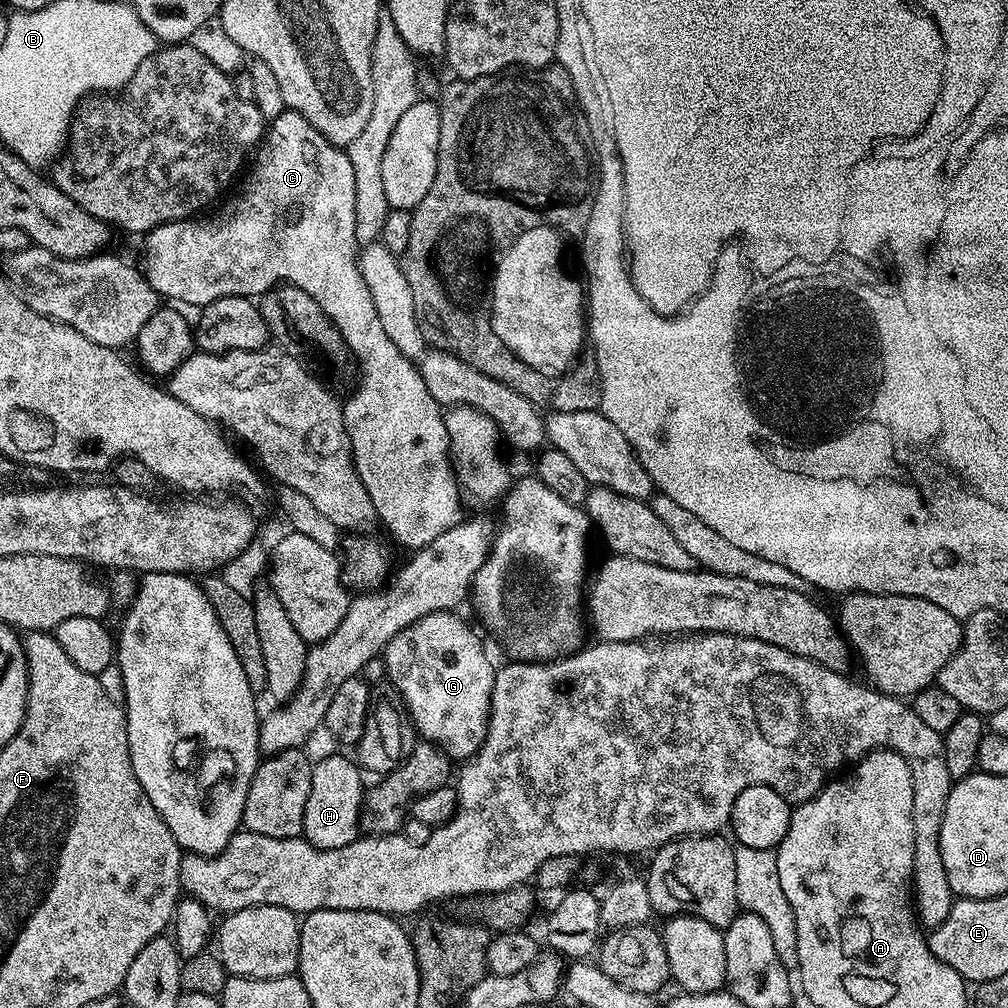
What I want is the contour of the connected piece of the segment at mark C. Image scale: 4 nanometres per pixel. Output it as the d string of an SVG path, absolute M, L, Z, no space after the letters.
M286 110L281 116L274 118L267 125L264 139L259 145L251 164L247 169L247 172L249 171L248 177L246 177L247 172L243 177L243 180L245 180L244 185L240 188L240 193L233 200L226 201L213 216L200 214L195 218L175 220L169 224L163 224L152 229L151 232L143 237L144 264L142 263L142 271L144 276L150 282L152 289L161 298L168 299L169 296L172 299L169 301L179 302L181 305L196 304L195 306L203 306L214 302L218 298L226 298L227 296L260 298L265 293L276 288L281 282L285 285L300 287L307 294L310 294L315 302L318 302L318 306L332 320L333 326L337 328L345 340L345 346L351 352L351 359L354 361L354 364L360 367L360 381L357 382L356 389L352 392L352 397L348 401L346 399L343 401L342 407L344 409L344 425L352 443L352 461L356 463L356 469L362 478L362 486L366 486L366 494L370 494L370 502L374 502L377 521L382 525L382 528L384 524L385 530L398 543L405 544L408 550L426 546L434 538L438 538L438 534L442 534L454 527L455 524L461 523L460 500L462 501L462 489L460 481L456 478L448 451L448 435L444 425L442 406L430 394L419 367L409 357L404 356L402 350L398 350L398 346L394 346L394 342L390 342L386 330L382 330L382 322L378 322L378 310L374 310L374 298L370 298L370 290L366 290L366 282L362 282L362 274L360 273L360 265L358 263L358 245L356 243L354 182L352 181L352 167L350 166L348 153L345 149L337 148L335 144L331 144L322 134L318 134L318 130L314 130L314 126L310 126L310 122L306 122L306 118L302 118L302 114Z

